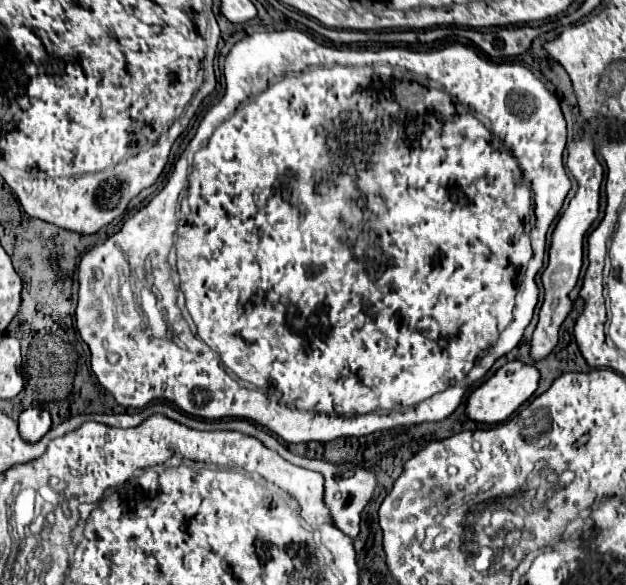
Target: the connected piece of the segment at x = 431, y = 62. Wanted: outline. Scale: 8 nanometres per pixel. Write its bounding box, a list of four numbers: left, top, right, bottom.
[75,29,571,444]

